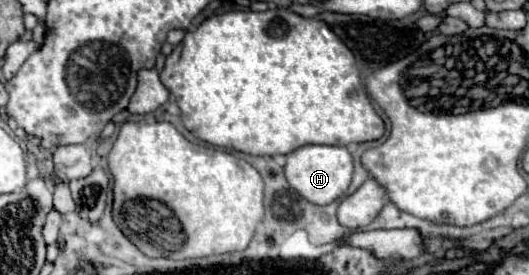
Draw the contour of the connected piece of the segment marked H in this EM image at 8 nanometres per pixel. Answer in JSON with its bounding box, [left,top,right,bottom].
[284,144,352,204]

